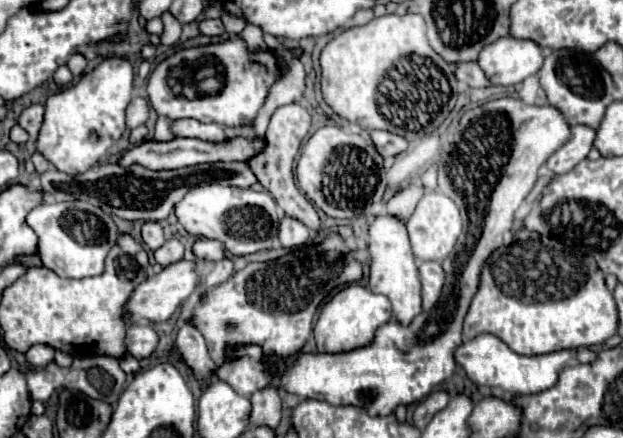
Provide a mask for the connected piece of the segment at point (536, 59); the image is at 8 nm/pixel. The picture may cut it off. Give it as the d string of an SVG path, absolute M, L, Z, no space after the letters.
M506 36L480 52L478 66L484 70L492 86L514 86L536 74L542 60L544 50L538 44Z

